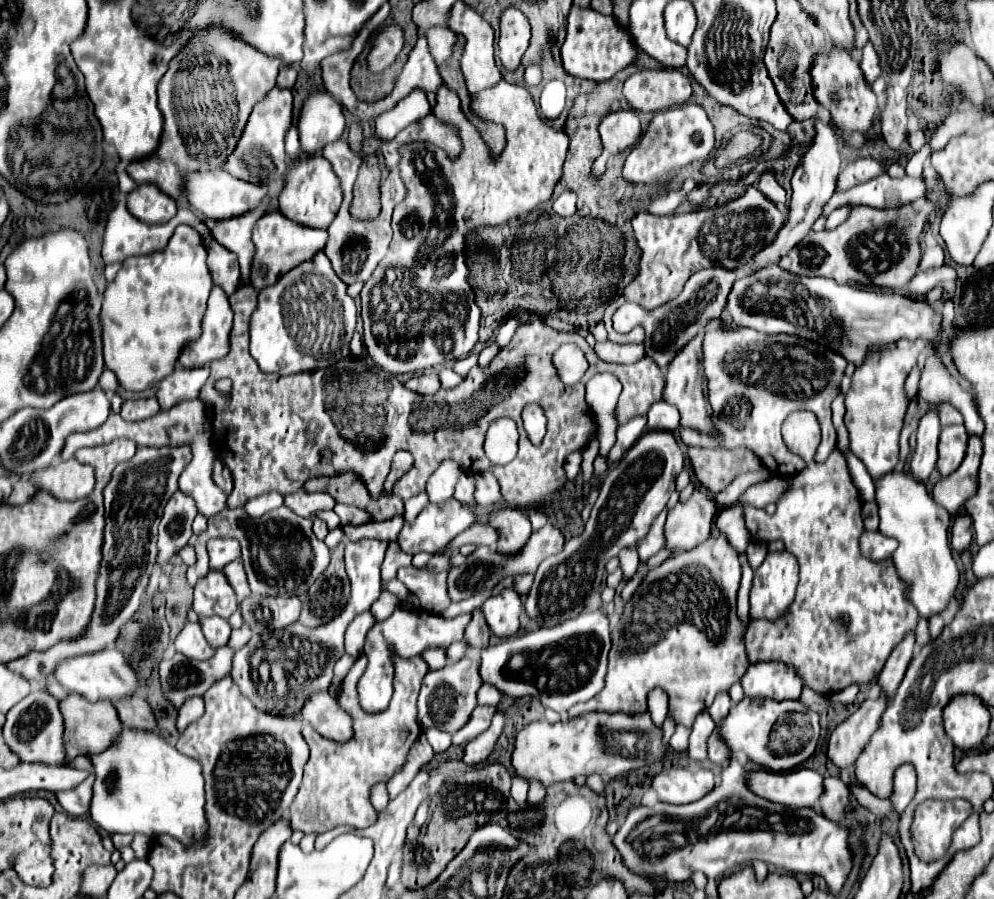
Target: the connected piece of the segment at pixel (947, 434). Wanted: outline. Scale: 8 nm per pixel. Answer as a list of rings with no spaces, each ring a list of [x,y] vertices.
[[[949,425],[941,429],[937,469],[943,477],[951,475],[961,465],[965,449],[967,449],[967,431],[963,425]]]

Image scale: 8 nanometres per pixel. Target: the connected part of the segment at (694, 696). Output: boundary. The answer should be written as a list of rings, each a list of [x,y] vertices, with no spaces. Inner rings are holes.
[[[715,533],[705,543],[697,545],[693,551],[683,551],[659,567],[651,569],[631,601],[627,603],[619,625],[611,635],[609,665],[605,675],[605,687],[591,701],[581,703],[569,711],[569,717],[577,717],[589,711],[623,711],[623,713],[641,713],[647,707],[647,693],[653,687],[661,687],[669,695],[669,709],[675,715],[675,721],[691,727],[697,713],[711,707],[717,691],[727,691],[733,683],[741,679],[747,669],[747,655],[743,647],[743,627],[737,621],[735,601],[741,581],[741,561],[739,551],[731,547],[725,535]]]

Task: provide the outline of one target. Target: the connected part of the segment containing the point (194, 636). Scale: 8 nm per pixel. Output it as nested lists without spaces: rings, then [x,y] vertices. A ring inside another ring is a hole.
[[[187,623],[185,629],[179,633],[177,641],[175,641],[175,651],[183,653],[189,659],[195,661],[207,661],[213,657],[213,649],[209,647],[209,643],[205,641],[205,637],[201,635],[199,623]]]

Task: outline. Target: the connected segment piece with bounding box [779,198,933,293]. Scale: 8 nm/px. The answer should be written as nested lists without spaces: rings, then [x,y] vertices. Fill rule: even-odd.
[[[926,198],[897,209],[877,211],[871,207],[851,205],[849,217],[833,231],[809,233],[789,255],[781,257],[779,267],[795,275],[813,275],[835,279],[843,285],[863,285],[907,293],[907,285],[917,271],[917,237],[933,213],[933,205]]]

